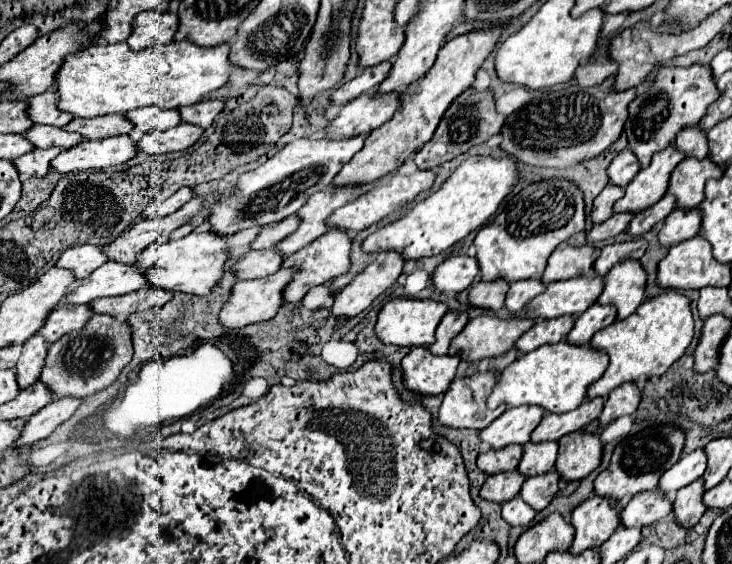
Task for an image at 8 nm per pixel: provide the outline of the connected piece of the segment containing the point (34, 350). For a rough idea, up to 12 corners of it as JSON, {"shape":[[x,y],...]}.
{"shape":[[40,334],[24,342],[14,368],[20,390],[44,368],[48,344]]}

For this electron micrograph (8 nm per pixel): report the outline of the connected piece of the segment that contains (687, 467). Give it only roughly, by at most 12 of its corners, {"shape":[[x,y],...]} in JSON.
{"shape":[[702,448],[684,454],[662,474],[666,494],[688,486],[704,474],[708,458]]}

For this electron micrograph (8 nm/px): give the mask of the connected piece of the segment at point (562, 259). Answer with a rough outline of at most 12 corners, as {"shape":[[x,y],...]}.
{"shape":[[566,246],[548,258],[542,282],[594,270],[594,246]]}

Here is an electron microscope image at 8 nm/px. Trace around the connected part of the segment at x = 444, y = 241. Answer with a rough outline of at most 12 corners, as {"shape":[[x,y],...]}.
{"shape":[[472,156],[362,242],[436,256],[492,220],[514,158]]}

